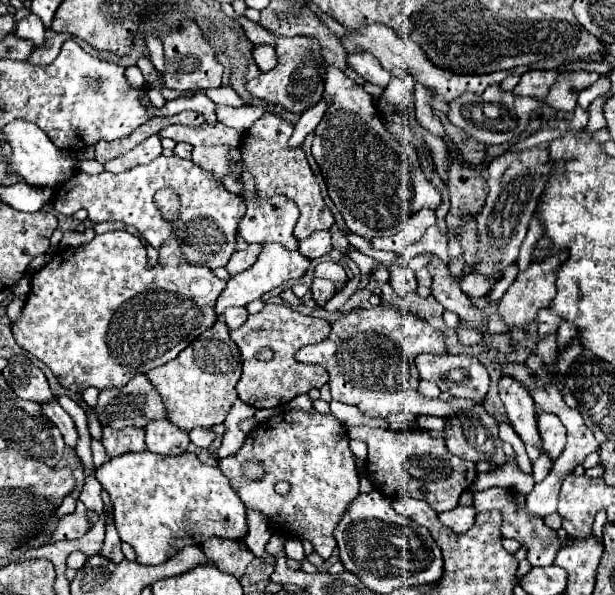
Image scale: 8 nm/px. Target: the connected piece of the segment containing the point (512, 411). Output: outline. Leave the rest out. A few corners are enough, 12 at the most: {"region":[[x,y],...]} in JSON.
{"region":[[504,376],[500,400],[522,442],[542,452],[536,406],[520,382]]}

